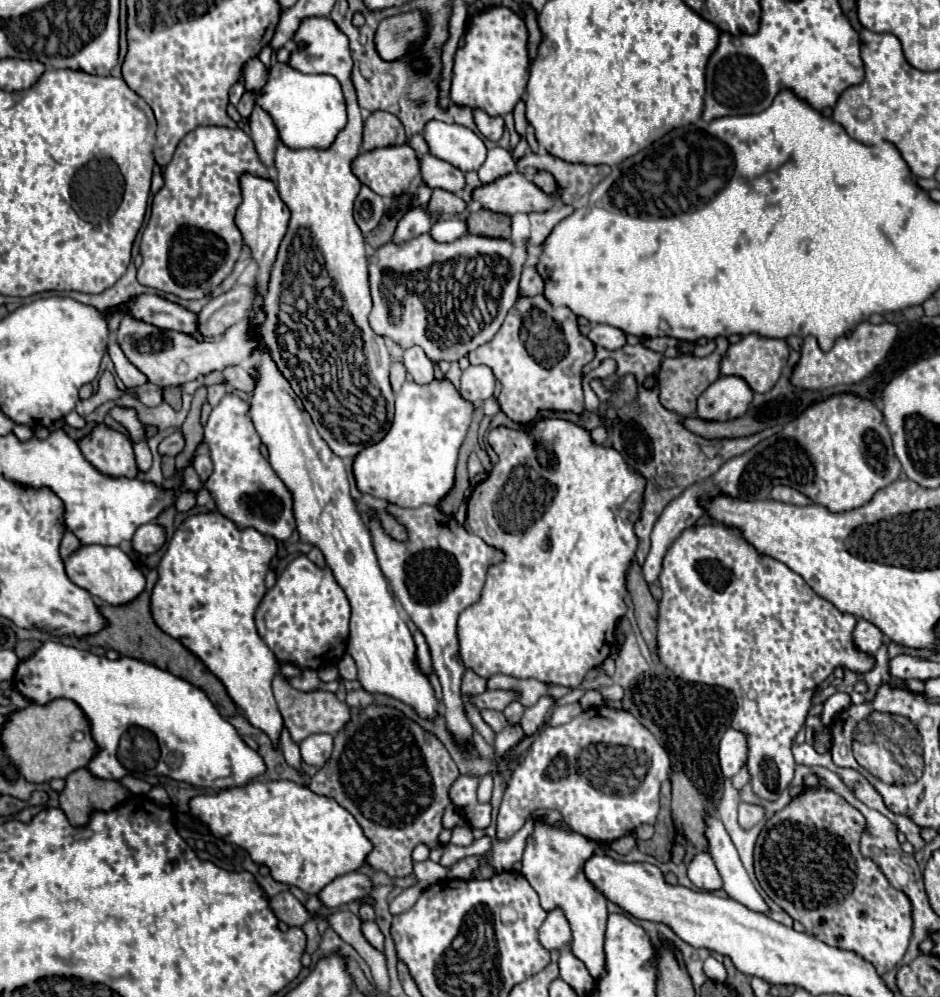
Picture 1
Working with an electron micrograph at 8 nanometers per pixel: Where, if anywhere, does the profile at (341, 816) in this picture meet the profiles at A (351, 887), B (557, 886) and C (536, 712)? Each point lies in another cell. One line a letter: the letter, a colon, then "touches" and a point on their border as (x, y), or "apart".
A: touches (333, 879)
B: apart
C: apart

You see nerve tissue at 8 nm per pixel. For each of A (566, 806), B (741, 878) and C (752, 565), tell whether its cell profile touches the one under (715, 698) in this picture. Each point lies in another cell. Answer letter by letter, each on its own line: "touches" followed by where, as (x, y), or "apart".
A: touches (655, 738)
B: touches (705, 832)
C: touches (706, 684)

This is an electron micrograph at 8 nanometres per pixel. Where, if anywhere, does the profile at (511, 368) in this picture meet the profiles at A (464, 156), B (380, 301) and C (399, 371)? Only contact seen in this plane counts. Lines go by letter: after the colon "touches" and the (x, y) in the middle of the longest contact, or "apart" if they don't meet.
A: apart
B: touches (497, 330)
C: apart

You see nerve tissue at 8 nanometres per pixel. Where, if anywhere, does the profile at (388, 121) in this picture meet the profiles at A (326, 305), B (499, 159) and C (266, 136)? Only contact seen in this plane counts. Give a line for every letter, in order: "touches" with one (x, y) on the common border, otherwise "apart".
A: touches (362, 133)
B: apart
C: apart

